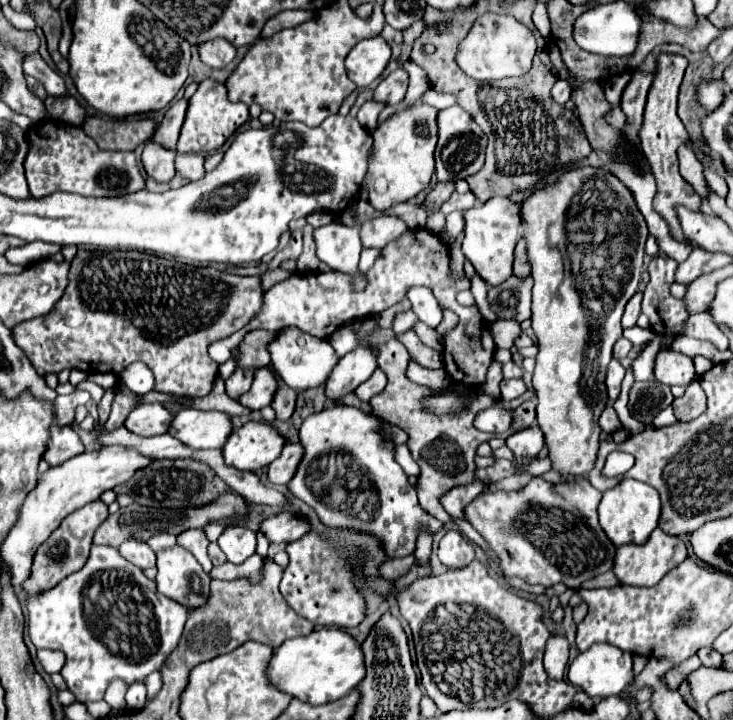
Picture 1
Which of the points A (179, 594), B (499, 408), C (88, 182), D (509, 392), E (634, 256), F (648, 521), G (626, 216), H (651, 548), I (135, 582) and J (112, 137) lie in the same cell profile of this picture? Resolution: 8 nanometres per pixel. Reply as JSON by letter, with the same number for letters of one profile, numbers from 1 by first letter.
{"A":1,"B":2,"C":3,"D":4,"E":5,"F":6,"G":5,"H":7,"I":8,"J":9}

